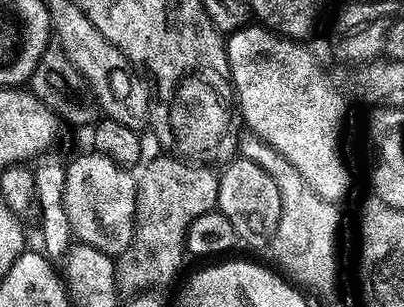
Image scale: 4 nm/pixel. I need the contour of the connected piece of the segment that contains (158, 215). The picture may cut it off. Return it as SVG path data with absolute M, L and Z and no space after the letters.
M174 156L144 164L143 174L138 174L140 212L135 240L117 257L119 283L124 290L150 290L173 280L183 265L191 221L218 206L220 174L214 173L210 164Z

